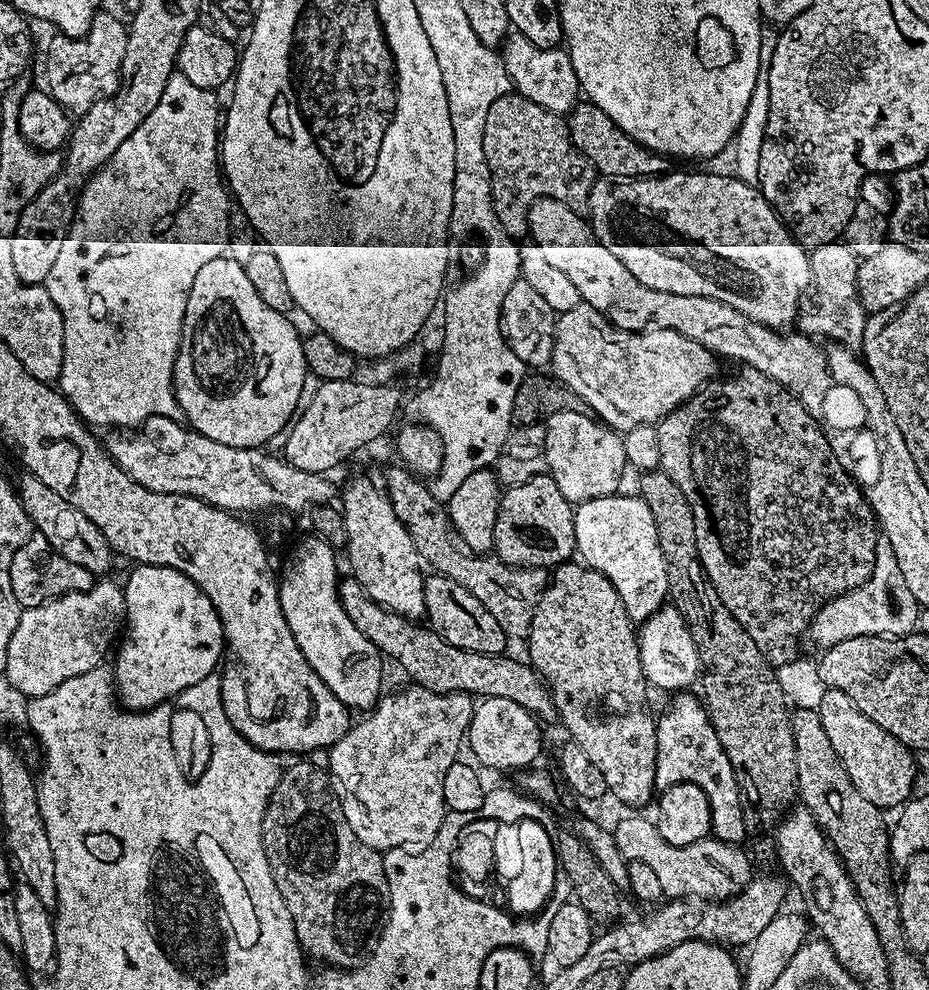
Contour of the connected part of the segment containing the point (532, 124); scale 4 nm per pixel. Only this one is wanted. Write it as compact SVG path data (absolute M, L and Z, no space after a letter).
M519 94L503 96L498 98L498 102L494 102L494 106L490 106L490 114L486 114L482 146L486 150L486 162L492 175L494 212L508 236L524 238L529 235L530 206L544 196L554 198L578 213L583 213L587 209L590 190L598 179L598 173L595 166L589 164L588 159L574 146L563 115L546 110L538 106L538 102L530 102L530 98Z

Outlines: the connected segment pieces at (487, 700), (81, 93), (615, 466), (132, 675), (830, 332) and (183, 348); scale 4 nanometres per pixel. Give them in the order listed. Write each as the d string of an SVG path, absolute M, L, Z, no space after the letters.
M485 697L474 709L469 728L468 746L486 766L498 770L531 767L542 748L541 725L531 712L510 698Z
M97 11L84 36L56 34L48 44L46 90L72 114L82 114L90 110L94 102L102 102L107 96L113 96L120 85L120 67L126 54L128 24L104 11Z
M560 412L549 417L544 424L546 430L546 462L553 482L562 490L562 494L574 506L588 500L600 499L603 496L614 496L621 491L620 479L624 476L626 461L624 458L624 442L621 433L608 427L599 419L591 420L585 415L572 412Z
M136 564L133 569L128 581L122 584L128 633L114 663L114 691L125 709L142 712L159 704L168 704L179 692L202 683L215 668L217 671L226 645L222 622L210 598L200 592L194 581L178 570L157 564Z
M829 240L822 246L808 252L808 262L812 282L811 291L816 291L814 308L807 312L801 311L796 326L801 335L832 339L833 343L845 348L858 350L863 347L865 326L868 325L868 313L858 298L858 266L860 260L854 250L846 242Z
M228 255L214 258L214 262L206 262L206 266L202 266L202 270L198 270L198 274L194 277L194 286L190 286L190 298L186 298L186 314L180 336L180 352L176 355L176 365L172 371L172 388L176 391L176 401L183 419L187 421L192 431L201 432L206 438L214 438L214 442L222 442L226 446L259 448L264 446L270 438L273 438L274 434L278 434L283 427L293 423L303 379L306 378L309 370L306 358L303 357L302 336L296 333L292 322L289 317L278 314L278 310L270 310L270 306L266 306L266 302L262 302L262 298L258 298L258 290L254 290L250 278L246 278L244 266L231 260Z

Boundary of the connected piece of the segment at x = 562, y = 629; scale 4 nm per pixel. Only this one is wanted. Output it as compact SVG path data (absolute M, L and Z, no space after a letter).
M569 562L561 564L551 573L550 586L545 587L542 595L539 597L536 613L532 615L532 628L528 631L526 637L528 643L528 656L533 668L548 686L548 691L552 694L553 703L556 705L558 720L564 723L564 728L569 732L571 739L582 750L586 750L586 754L590 758L590 762L594 762L594 766L598 766L598 770L602 773L602 778L606 778L606 786L609 793L614 797L617 796L624 804L629 804L629 809L640 810L643 804L653 803L656 787L656 720L648 717L640 708L628 708L621 716L612 716L607 720L604 716L596 713L596 704L600 704L603 700L625 700L628 704L640 704L644 700L644 688L646 689L646 681L644 672L642 671L642 662L640 661L640 642L638 639L637 629L634 623L627 616L626 607L623 606L622 599L619 597L618 590L614 588L607 577L600 572L585 566L580 562Z

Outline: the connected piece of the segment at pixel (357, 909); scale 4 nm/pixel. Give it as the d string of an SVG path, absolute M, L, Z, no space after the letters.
M307 762L292 764L289 768L287 765L268 799L262 838L278 894L282 894L290 910L296 938L305 957L312 959L313 956L324 966L345 970L359 968L378 946L378 938L388 921L388 869L385 857L362 843L354 830L350 830L344 817L344 805L334 791L329 773Z

